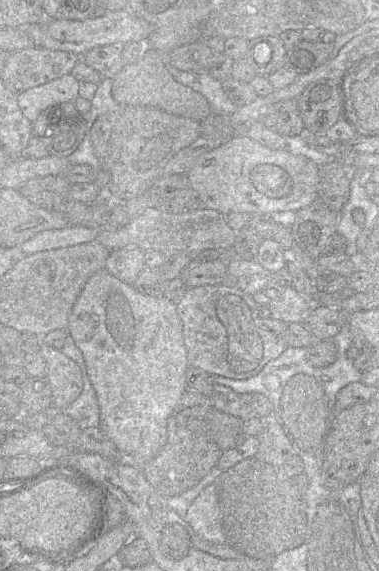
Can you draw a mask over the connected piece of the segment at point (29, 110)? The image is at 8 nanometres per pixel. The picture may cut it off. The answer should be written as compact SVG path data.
M71 74L31 88L17 96L24 116L32 123L46 111L63 110L58 105L74 102L79 97L80 82Z

